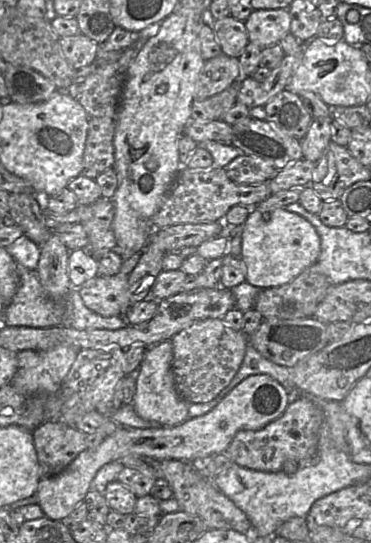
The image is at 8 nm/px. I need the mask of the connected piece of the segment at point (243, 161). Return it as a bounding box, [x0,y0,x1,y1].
[225,155,279,184]

